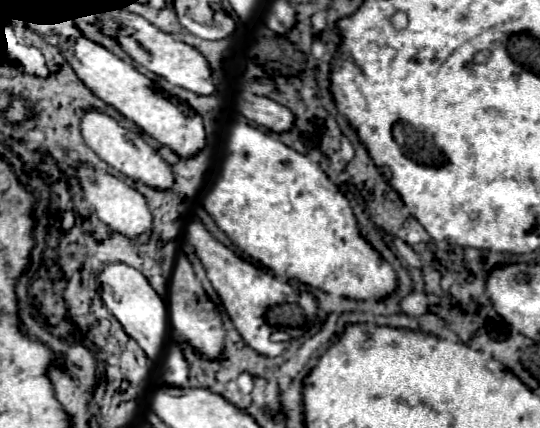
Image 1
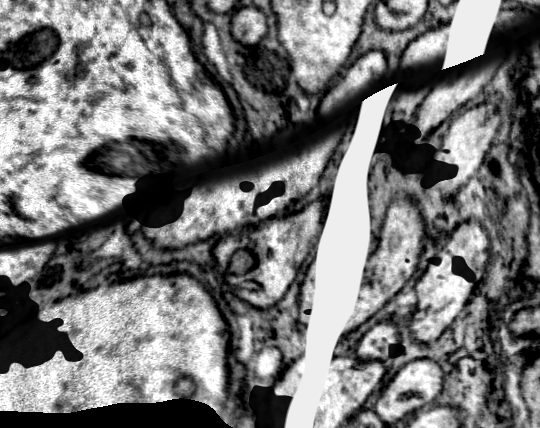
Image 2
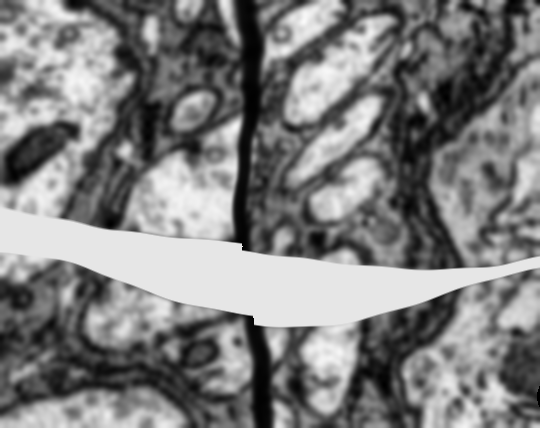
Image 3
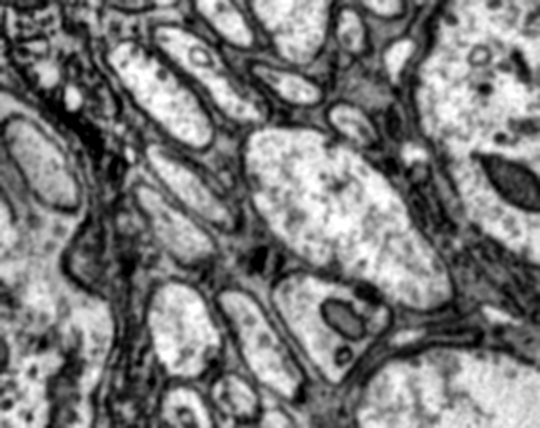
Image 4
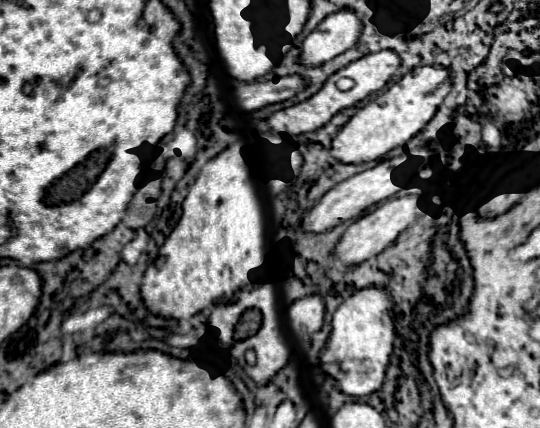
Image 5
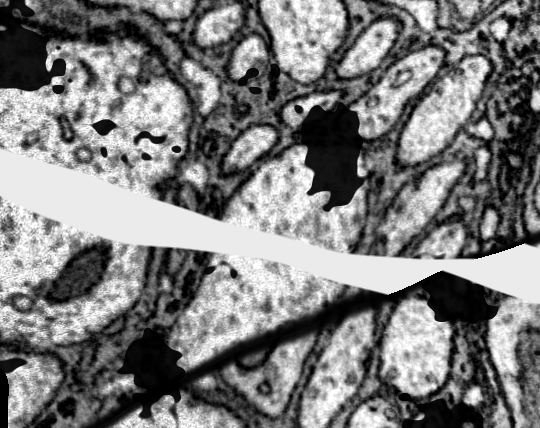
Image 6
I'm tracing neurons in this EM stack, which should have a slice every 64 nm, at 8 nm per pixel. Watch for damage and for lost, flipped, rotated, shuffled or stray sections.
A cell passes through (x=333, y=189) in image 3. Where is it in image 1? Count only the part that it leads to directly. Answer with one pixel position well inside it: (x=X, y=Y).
(x=118, y=205)

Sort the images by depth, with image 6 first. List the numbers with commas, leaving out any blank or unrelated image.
6, 4, 5, 3, 2, 1

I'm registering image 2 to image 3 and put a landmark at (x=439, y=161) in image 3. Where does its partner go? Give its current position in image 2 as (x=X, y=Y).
(x=539, y=112)

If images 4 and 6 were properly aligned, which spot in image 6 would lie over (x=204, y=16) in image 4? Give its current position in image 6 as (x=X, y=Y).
(x=397, y=34)

